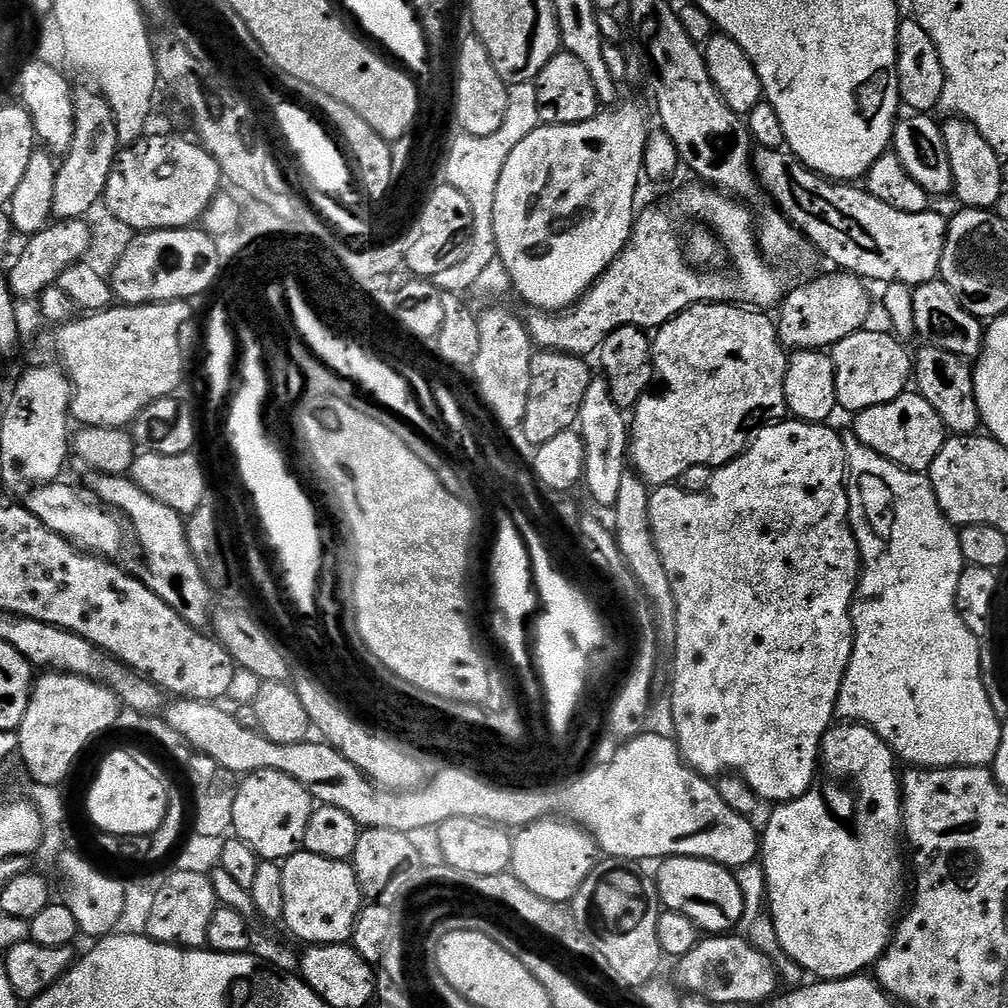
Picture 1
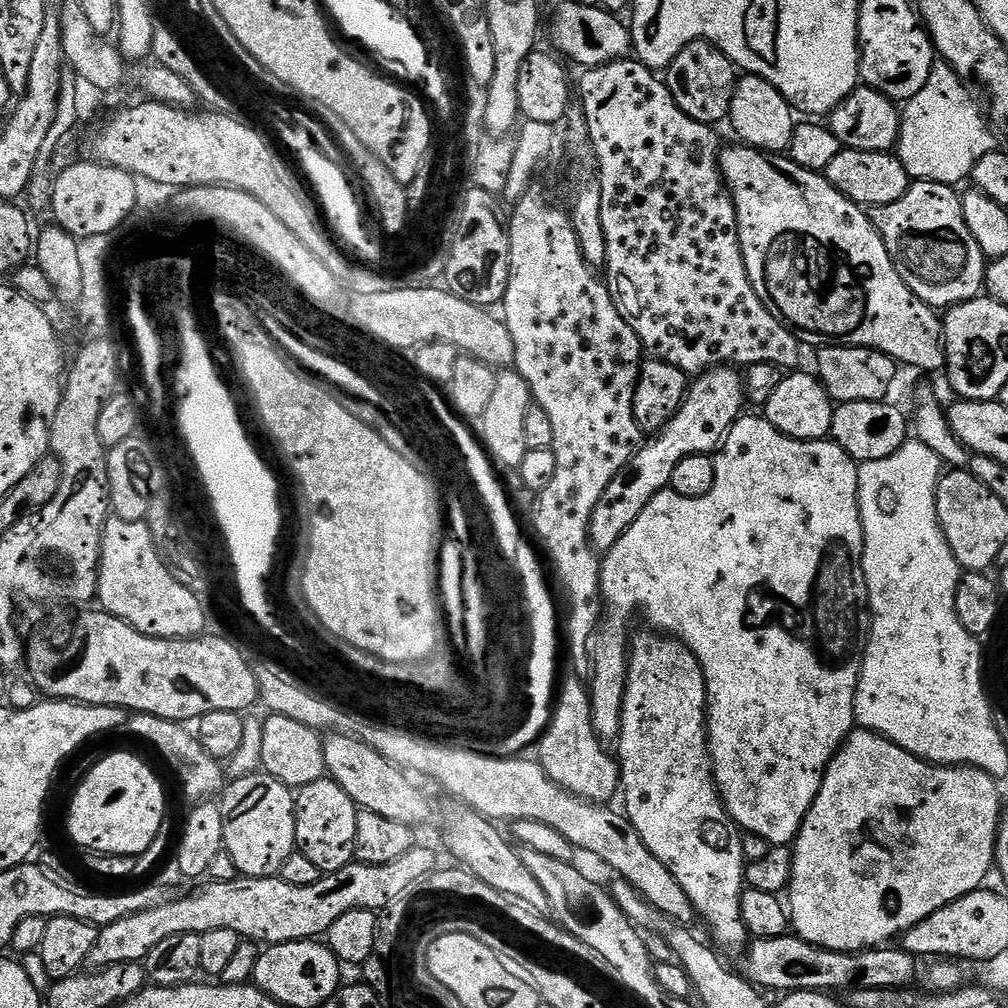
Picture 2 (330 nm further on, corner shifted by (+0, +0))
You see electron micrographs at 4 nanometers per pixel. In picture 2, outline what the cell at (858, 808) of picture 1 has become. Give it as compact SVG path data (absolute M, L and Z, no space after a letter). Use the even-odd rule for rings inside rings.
M857 727L844 739L843 746L834 754L822 778L818 798L814 798L802 822L800 832L791 845L792 877L789 878L786 889L786 907L790 913L791 931L801 940L819 948L839 952L863 952L866 948L884 946L895 941L918 922L930 918L930 914L942 910L942 906L977 891L983 879L986 878L987 872L992 870L996 863L996 835L1002 815L1002 808L1000 808L1002 801L996 782L997 777L986 774L981 768L930 764L902 750L902 746L890 742L885 736L879 736L877 732L869 732L867 728Z

